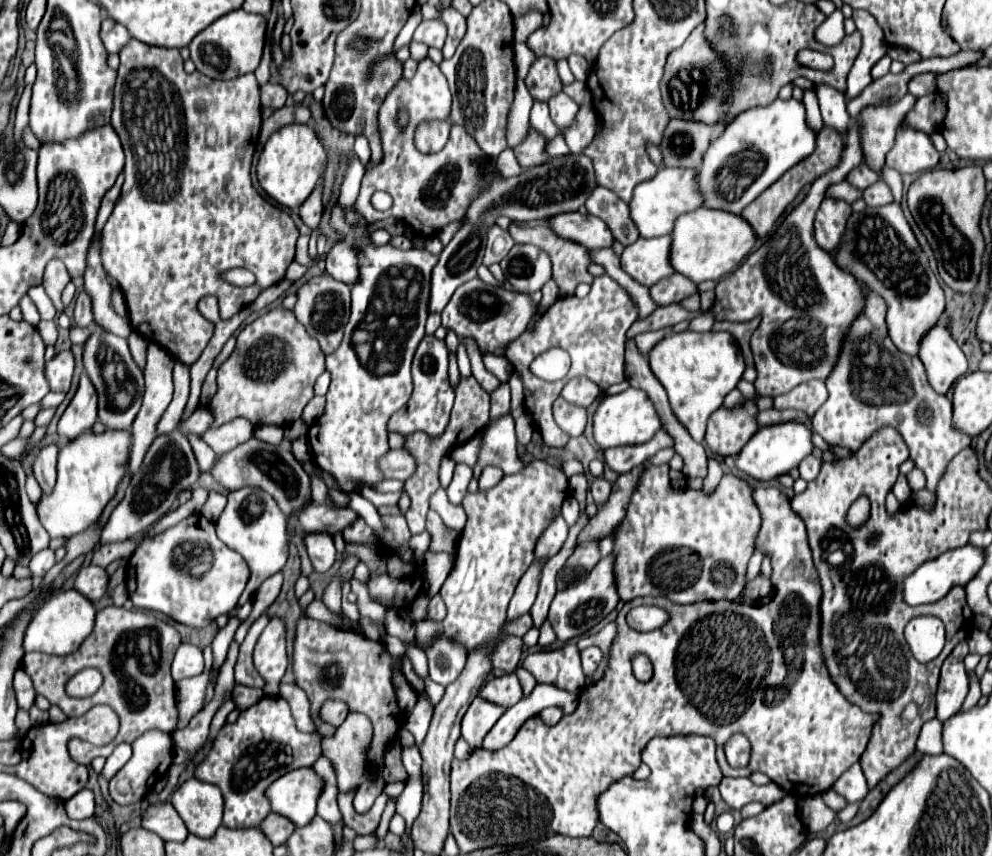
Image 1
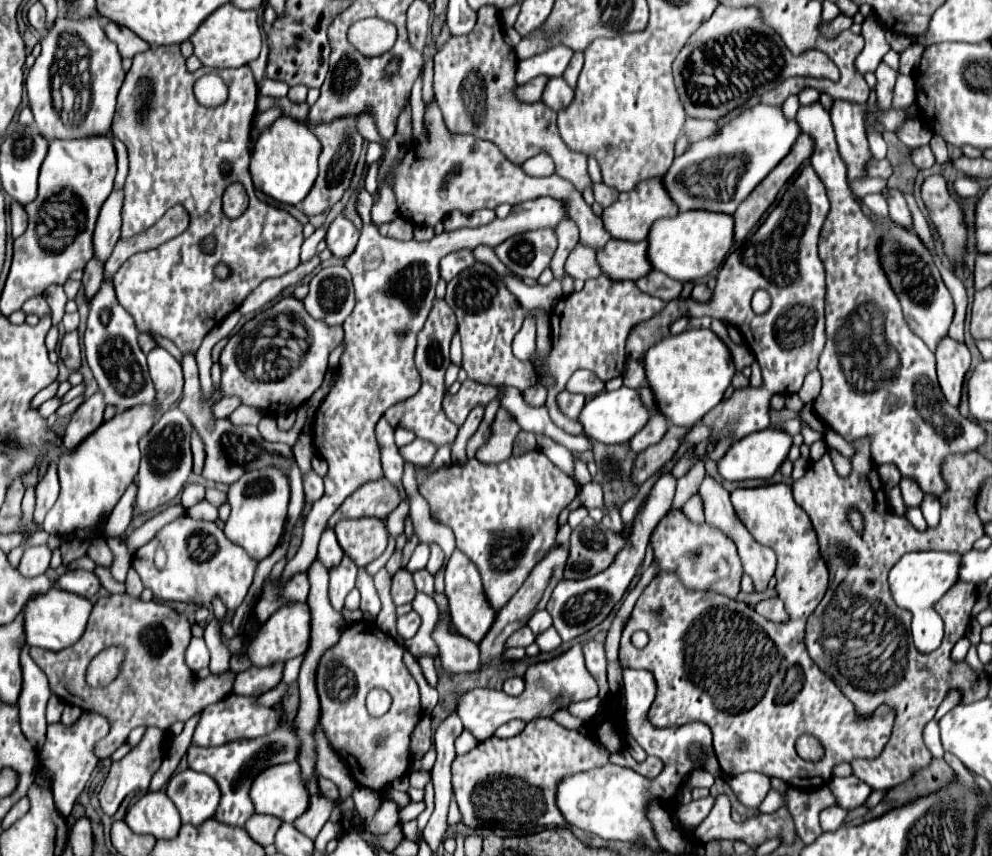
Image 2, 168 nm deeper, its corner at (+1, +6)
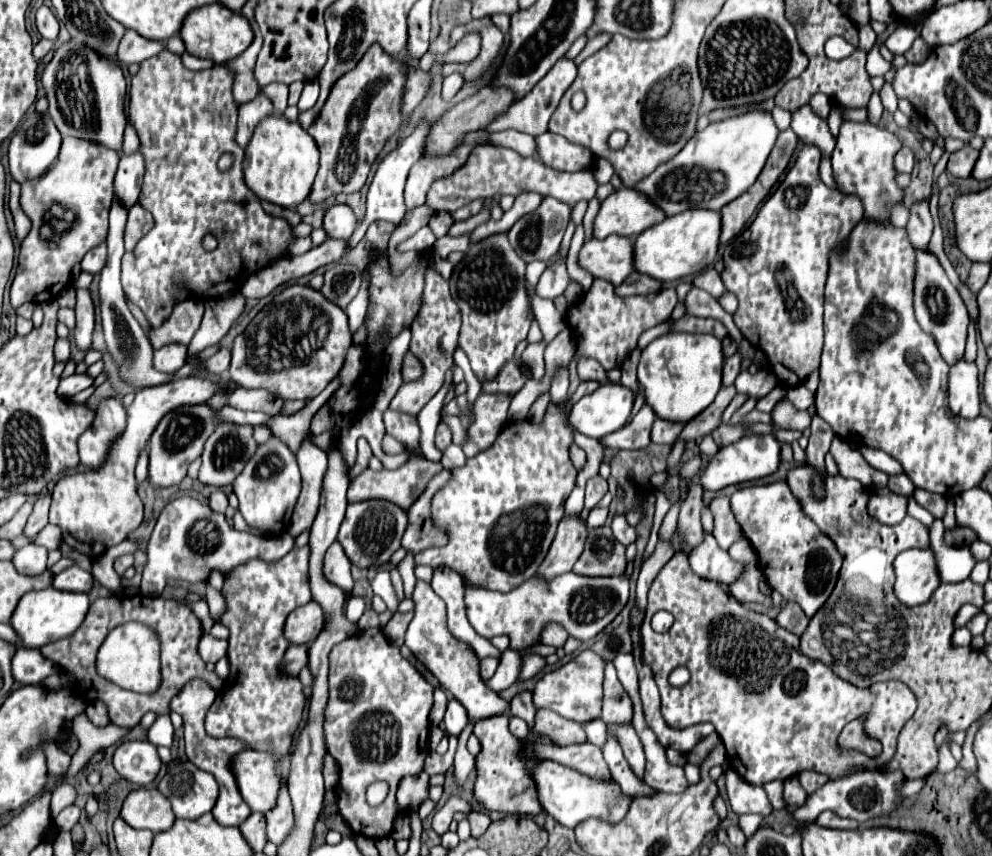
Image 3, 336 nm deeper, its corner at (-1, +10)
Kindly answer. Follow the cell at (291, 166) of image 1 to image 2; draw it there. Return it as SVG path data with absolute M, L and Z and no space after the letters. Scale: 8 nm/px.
M279 117L255 141L255 149L251 155L253 183L265 195L287 205L297 205L307 197L317 179L319 153L321 143L307 125L303 125L293 117Z

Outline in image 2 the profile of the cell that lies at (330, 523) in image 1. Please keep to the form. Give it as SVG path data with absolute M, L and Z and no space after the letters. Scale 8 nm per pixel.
M371 481L371 485L363 485L357 489L343 505L329 517L327 525L335 527L343 519L359 519L359 517L387 517L395 505L399 505L397 489L387 481Z

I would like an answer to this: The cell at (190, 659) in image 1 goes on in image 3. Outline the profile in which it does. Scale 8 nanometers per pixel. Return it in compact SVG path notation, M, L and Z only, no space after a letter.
M205 633L199 643L199 655L205 663L217 663L221 657L227 655L227 641L215 639L209 633Z

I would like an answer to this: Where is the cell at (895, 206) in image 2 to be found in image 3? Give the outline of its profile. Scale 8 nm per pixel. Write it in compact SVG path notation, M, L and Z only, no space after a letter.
M927 201L915 203L911 207L907 233L909 233L911 245L917 251L931 251L929 241L931 241L931 235L933 235L933 217L929 213L929 203Z

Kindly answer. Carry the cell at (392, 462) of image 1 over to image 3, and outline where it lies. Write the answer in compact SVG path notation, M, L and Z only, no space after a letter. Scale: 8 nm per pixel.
M439 423L439 429L437 429L437 437L435 437L435 443L437 443L437 447L439 449L445 449L445 447L449 447L451 445L451 429L449 429L449 425L447 423Z

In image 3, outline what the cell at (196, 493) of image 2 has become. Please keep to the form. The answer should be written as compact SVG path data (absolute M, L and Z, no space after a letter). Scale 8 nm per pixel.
M215 491L211 497L209 497L209 507L217 513L225 513L229 501L227 501L227 495L223 491Z

